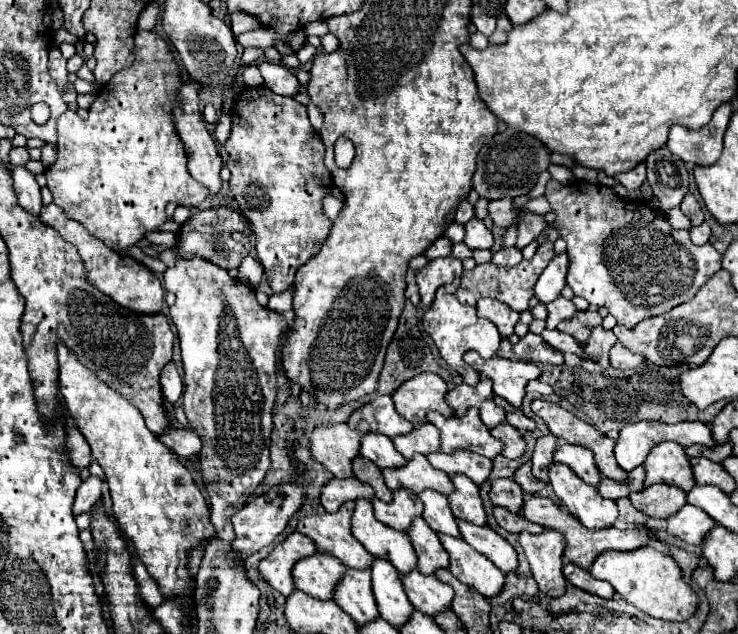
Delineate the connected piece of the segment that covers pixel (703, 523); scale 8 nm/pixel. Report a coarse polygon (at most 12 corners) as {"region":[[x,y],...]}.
{"region":[[685,505],[667,519],[667,533],[701,547],[717,525],[705,511]]}

